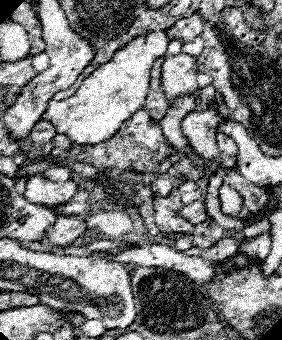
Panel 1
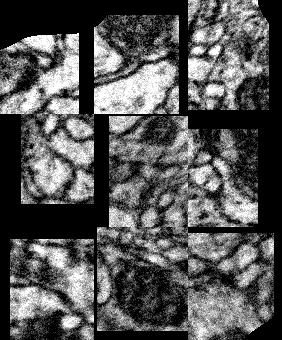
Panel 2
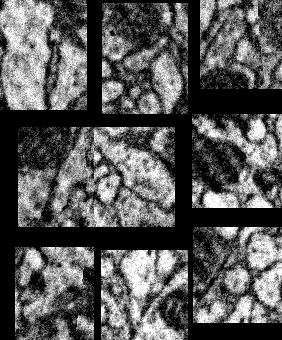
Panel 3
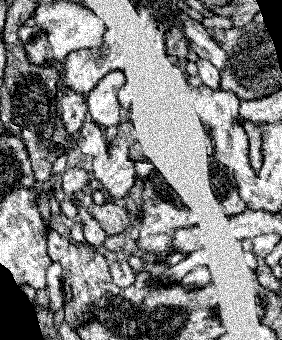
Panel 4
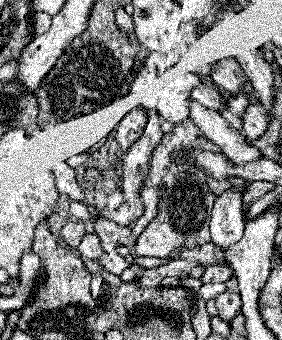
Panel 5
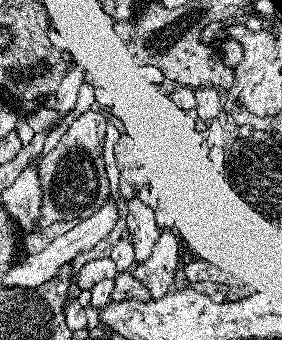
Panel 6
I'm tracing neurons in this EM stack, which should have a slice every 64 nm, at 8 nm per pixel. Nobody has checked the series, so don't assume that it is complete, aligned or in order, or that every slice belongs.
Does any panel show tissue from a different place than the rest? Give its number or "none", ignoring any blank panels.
none

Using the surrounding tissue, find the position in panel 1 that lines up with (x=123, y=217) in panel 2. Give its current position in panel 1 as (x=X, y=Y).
(x=125, y=217)

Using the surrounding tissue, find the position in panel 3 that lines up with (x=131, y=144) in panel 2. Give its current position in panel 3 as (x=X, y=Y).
(x=181, y=278)

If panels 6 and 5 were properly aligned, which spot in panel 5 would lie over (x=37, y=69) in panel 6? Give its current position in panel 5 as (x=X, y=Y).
(x=149, y=311)

